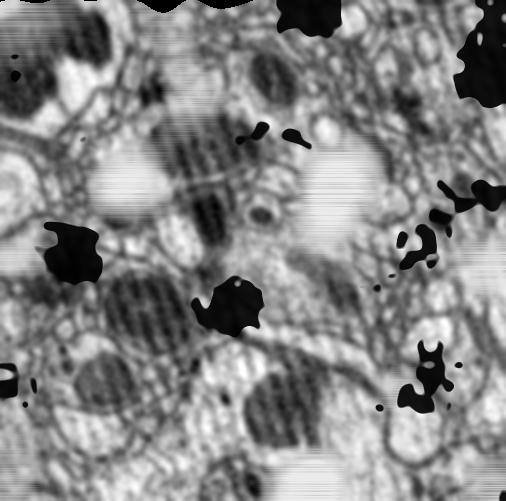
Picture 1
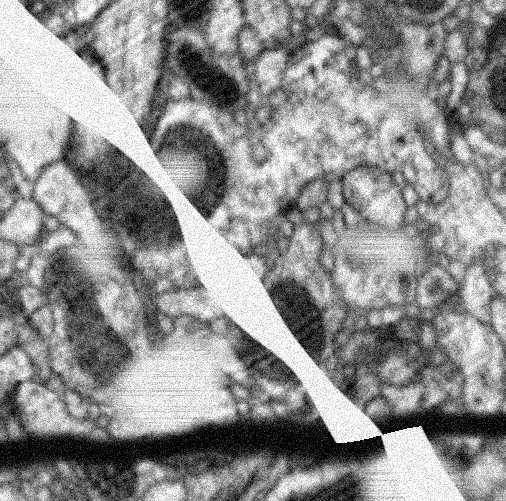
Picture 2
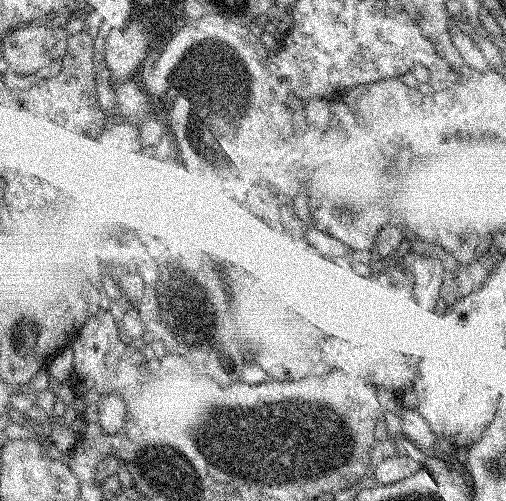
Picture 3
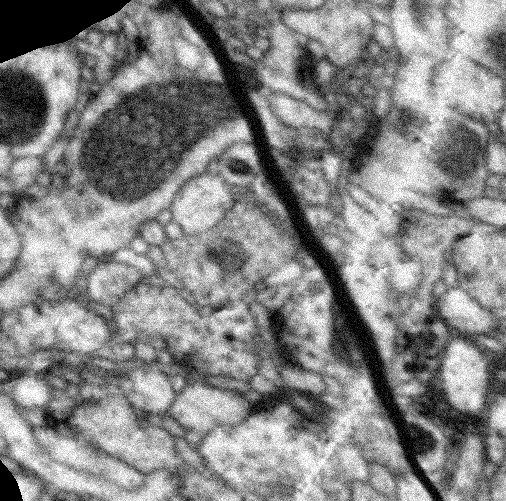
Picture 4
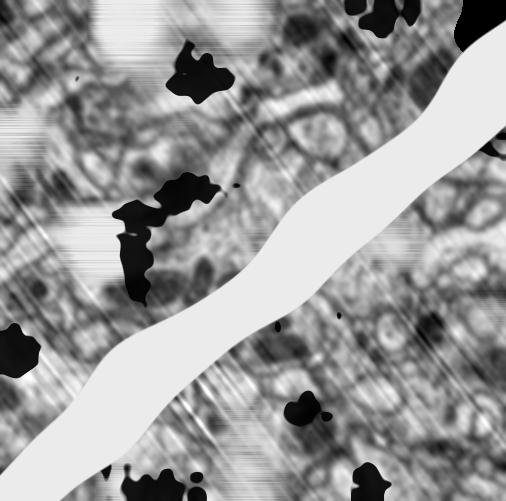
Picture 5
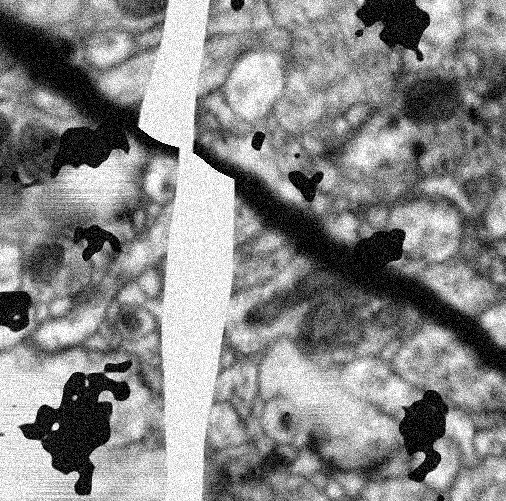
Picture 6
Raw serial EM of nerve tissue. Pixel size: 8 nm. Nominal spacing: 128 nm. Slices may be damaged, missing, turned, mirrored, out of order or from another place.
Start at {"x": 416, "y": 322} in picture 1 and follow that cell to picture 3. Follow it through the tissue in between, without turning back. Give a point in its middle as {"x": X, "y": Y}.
{"x": 120, "y": 142}

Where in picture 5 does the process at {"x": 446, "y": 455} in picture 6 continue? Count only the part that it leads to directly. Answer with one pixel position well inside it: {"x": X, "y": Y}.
{"x": 343, "y": 477}

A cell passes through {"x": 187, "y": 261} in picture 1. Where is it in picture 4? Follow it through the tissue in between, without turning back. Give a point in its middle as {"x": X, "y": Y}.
{"x": 201, "y": 201}

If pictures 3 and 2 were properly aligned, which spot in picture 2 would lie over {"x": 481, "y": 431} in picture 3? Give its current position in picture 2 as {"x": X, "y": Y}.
{"x": 474, "y": 447}

